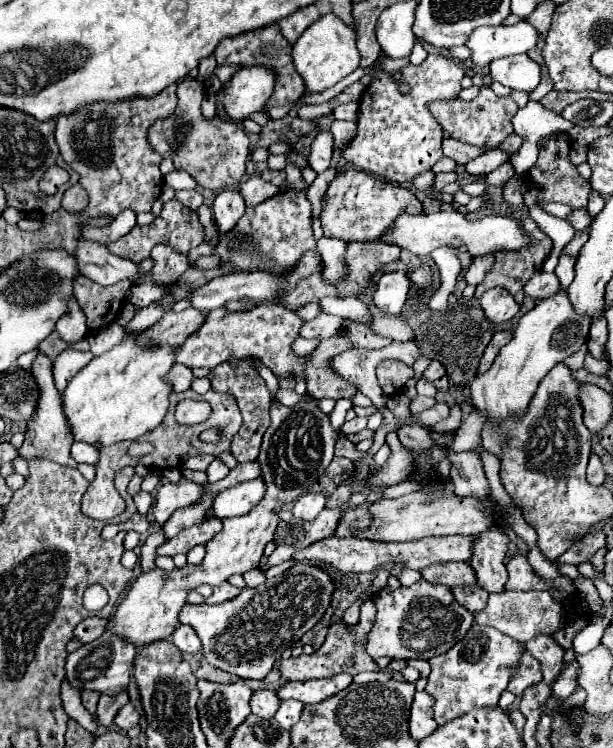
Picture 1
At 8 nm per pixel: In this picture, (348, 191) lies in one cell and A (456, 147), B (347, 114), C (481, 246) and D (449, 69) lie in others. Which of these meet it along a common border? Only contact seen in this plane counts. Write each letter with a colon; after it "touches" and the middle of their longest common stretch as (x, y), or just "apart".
A: apart
B: apart
C: touches (395, 219)
D: touches (376, 175)

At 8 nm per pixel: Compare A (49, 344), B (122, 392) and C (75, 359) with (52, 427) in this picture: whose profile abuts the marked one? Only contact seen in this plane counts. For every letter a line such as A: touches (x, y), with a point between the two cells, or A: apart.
A: touches (45, 355)
B: touches (66, 418)
C: touches (53, 378)

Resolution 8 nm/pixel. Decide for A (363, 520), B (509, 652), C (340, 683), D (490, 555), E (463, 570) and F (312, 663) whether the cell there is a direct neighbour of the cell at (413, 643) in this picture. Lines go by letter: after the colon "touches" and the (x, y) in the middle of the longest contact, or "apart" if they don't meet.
A: apart
B: touches (454, 644)
C: apart
D: apart
E: touches (435, 583)
F: touches (369, 631)

